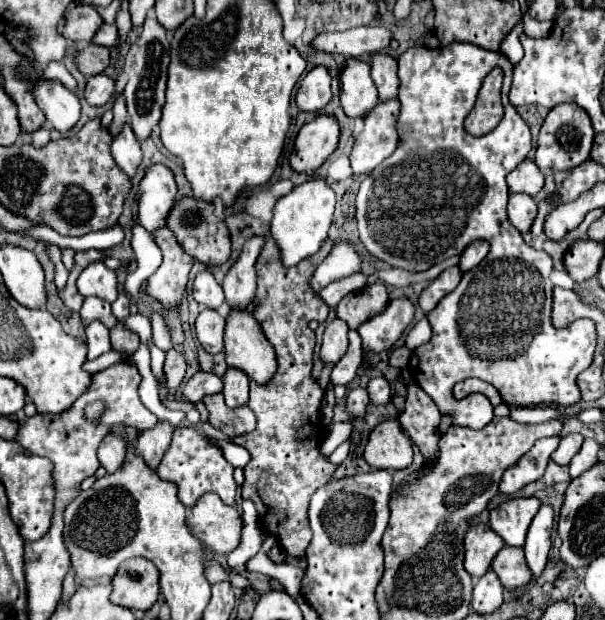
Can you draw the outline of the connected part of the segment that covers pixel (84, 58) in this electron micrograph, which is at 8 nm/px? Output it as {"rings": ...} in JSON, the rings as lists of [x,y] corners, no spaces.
{"rings":[[[86,45],[78,51],[76,55],[76,63],[78,63],[78,69],[86,75],[86,77],[92,77],[92,75],[98,75],[98,73],[104,73],[106,67],[110,65],[110,49],[108,47],[102,47],[102,45]]]}

